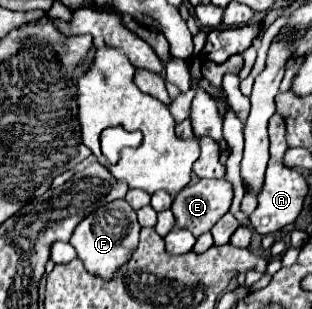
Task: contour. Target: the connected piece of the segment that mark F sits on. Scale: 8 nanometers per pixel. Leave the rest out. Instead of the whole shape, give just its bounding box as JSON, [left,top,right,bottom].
[70,200,142,278]

